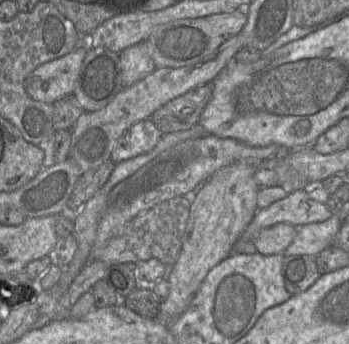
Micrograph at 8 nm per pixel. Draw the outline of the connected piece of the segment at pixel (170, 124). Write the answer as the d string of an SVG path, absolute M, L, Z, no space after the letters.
M211 83L198 86L167 102L150 118L162 133L190 129L198 123L211 95Z

